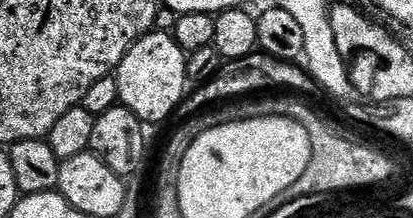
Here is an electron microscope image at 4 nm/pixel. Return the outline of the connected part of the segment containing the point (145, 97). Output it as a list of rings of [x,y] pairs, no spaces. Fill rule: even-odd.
[[[160,29],[142,35],[125,53],[119,63],[118,71],[114,72],[119,86],[119,101],[128,107],[134,115],[142,119],[144,124],[163,123],[179,107],[189,87],[187,77],[188,52],[177,45],[174,34],[167,35]]]

